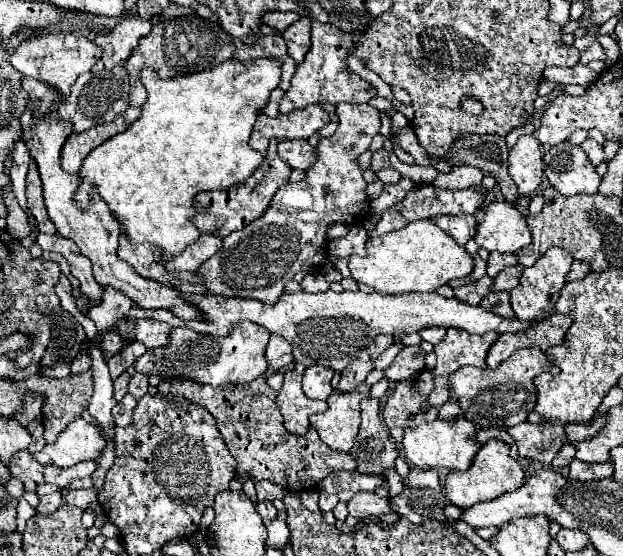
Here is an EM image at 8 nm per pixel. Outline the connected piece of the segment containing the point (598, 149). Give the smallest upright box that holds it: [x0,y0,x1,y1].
[580,139,604,165]

